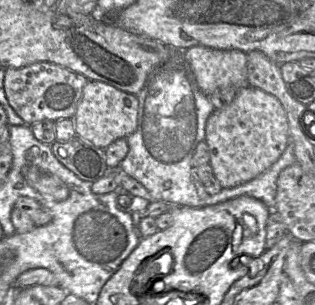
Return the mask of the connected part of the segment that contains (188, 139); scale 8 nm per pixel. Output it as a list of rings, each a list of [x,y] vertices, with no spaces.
[[[172,49],[167,61],[155,68],[143,89],[137,94],[138,125],[126,139],[129,151],[119,165],[123,174],[136,179],[150,193],[154,201],[170,205],[203,207],[247,195],[275,209],[277,180],[280,172],[296,162],[294,146],[290,141],[279,159],[256,178],[232,188],[222,188],[218,194],[201,199],[192,182],[192,157],[197,145],[205,140],[206,123],[214,106],[198,87],[194,73],[184,57],[186,49]]]

